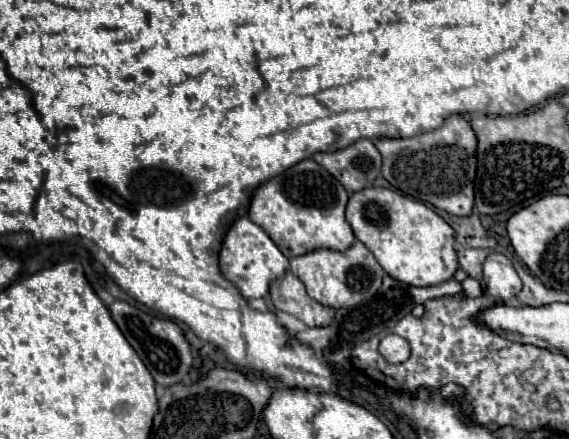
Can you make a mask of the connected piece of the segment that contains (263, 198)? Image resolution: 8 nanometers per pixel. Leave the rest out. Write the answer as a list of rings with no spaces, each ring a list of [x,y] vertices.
[[[308,158],[262,184],[252,198],[248,218],[266,230],[286,258],[302,256],[320,248],[342,252],[356,240],[344,218],[346,202],[348,194],[344,186],[330,172]]]

